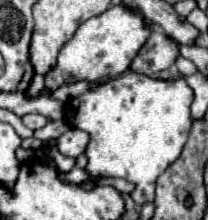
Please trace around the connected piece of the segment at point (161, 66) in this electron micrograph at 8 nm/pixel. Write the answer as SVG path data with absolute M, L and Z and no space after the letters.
M152 27L152 33L140 53L134 57L130 69L144 73L144 75L158 75L160 71L170 69L178 59L178 43L172 41L168 35L160 33L158 27Z

